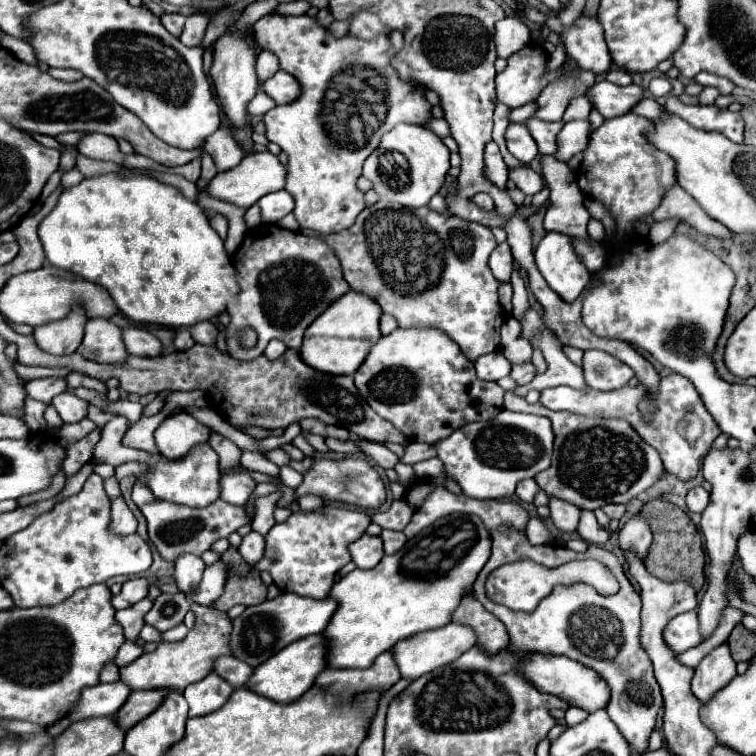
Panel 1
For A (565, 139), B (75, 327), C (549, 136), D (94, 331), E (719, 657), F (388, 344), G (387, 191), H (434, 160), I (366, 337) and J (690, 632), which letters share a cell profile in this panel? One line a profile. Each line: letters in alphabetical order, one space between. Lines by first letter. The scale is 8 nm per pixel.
A
B
C
D
E
F
G H
I
J

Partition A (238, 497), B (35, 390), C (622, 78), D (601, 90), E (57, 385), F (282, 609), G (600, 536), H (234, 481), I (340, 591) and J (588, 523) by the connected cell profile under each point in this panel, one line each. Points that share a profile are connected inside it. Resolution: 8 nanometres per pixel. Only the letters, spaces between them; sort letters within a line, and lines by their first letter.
A H
B E
C
D
F
G J
I

